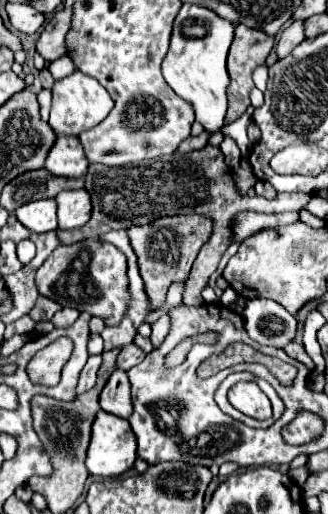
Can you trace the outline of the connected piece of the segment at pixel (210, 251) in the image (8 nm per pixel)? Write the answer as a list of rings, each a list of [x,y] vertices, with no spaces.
[[[205,146],[201,150],[189,154],[171,154],[169,158],[157,158],[139,164],[125,164],[125,166],[103,166],[103,164],[89,164],[85,174],[85,190],[93,200],[93,214],[91,220],[83,226],[89,230],[89,238],[99,238],[109,230],[131,228],[139,224],[149,224],[161,216],[173,214],[201,214],[213,220],[213,234],[203,244],[197,260],[193,262],[193,270],[185,282],[183,290],[183,304],[185,306],[199,306],[203,304],[201,290],[207,286],[209,276],[217,270],[217,264],[231,244],[231,220],[241,210],[255,210],[255,212],[285,212],[293,210],[299,212],[311,200],[309,194],[293,192],[293,194],[277,194],[277,198],[267,200],[261,196],[241,196],[235,190],[233,170],[225,164],[225,158],[219,148]]]

